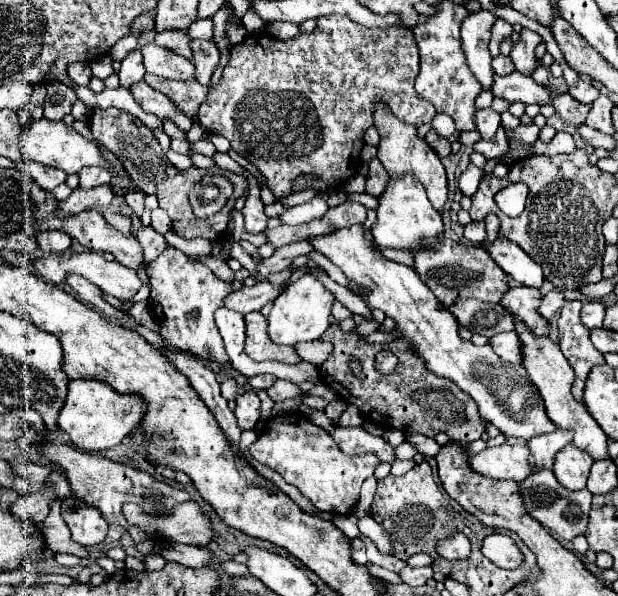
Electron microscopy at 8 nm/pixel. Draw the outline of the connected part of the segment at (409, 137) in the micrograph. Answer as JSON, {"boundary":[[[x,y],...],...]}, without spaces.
{"boundary":[[[384,101],[374,103],[374,127],[380,133],[380,145],[378,145],[378,159],[386,167],[390,177],[400,177],[404,173],[412,173],[428,191],[430,203],[440,211],[448,199],[448,187],[446,187],[446,171],[444,165],[440,163],[440,157],[426,145],[422,137],[418,137],[418,127],[406,125],[390,113],[388,105]]]}

